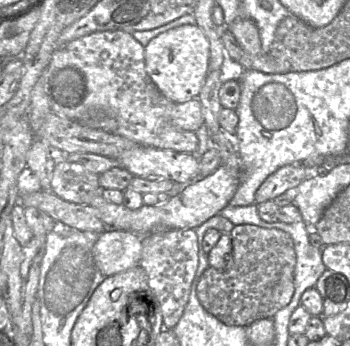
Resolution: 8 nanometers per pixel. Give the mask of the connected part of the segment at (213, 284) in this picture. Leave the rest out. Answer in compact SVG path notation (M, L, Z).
M252 224L235 225L229 234L233 246L231 262L223 270L209 266L202 273L196 287L200 304L226 325L247 327L256 320L273 318L280 309L289 304L295 291L296 252L292 237L280 229L268 229Z

